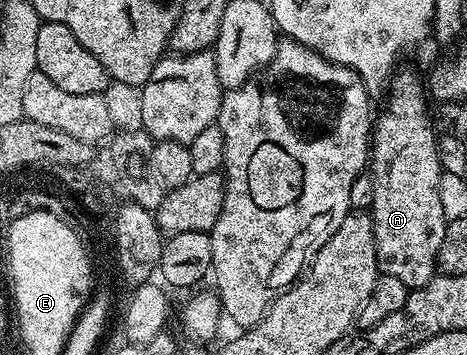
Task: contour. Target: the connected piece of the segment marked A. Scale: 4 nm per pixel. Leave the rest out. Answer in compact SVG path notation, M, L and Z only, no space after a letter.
M397 71L390 81L387 96L388 105L381 116L379 113L375 117L370 133L370 175L374 182L370 215L376 243L376 266L383 275L399 278L411 290L426 286L426 282L437 275L436 255L448 229L448 221L442 214L442 202L438 199L442 171L438 132L432 129L432 120L428 117L430 96L425 81L418 73Z

